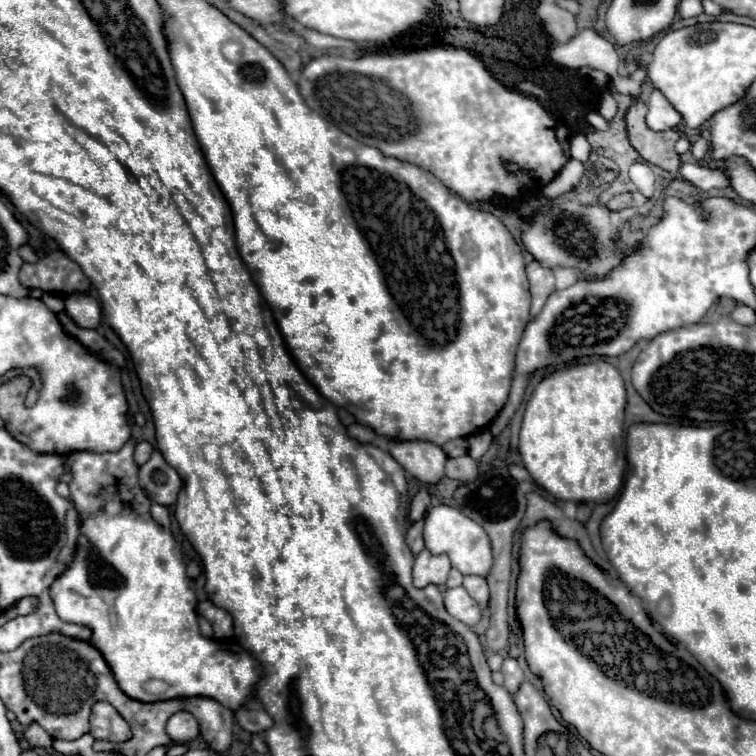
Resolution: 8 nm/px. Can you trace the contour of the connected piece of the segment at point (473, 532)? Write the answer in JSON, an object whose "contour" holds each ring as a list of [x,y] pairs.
{"contour":[[[442,504],[428,510],[426,524],[424,524],[424,542],[432,554],[446,552],[450,556],[452,566],[460,570],[462,574],[486,576],[492,570],[492,546],[490,546],[486,530],[456,508]]]}

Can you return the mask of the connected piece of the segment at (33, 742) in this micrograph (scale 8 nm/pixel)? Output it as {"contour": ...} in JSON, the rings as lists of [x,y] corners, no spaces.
{"contour":[[[32,722],[28,728],[26,728],[26,732],[24,732],[24,738],[30,742],[30,746],[42,746],[42,748],[48,748],[50,746],[50,736],[48,736],[48,732],[40,726],[40,724],[36,724],[36,722]]]}

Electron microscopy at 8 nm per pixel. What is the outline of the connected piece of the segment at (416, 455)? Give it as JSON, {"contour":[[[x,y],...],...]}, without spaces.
{"contour":[[[388,440],[388,452],[424,484],[436,484],[444,478],[448,456],[428,440]]]}

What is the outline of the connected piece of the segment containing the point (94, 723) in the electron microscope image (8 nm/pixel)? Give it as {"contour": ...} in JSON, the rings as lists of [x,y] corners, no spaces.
{"contour":[[[96,702],[92,706],[90,734],[96,740],[106,740],[106,742],[126,742],[132,738],[130,726],[108,702]]]}

